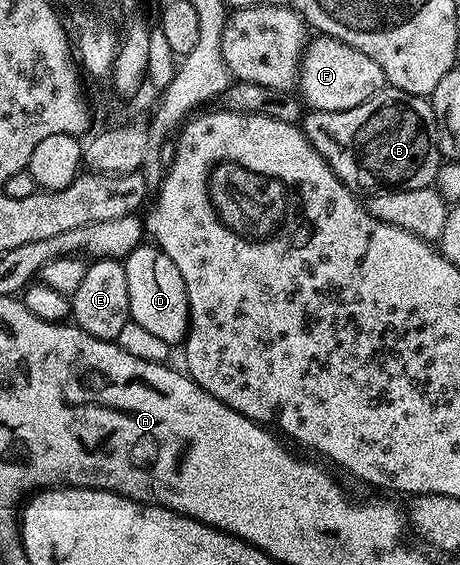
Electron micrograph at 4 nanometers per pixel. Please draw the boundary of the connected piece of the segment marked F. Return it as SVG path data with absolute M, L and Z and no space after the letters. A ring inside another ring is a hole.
M319 34L303 49L303 59L299 62L297 92L308 109L317 112L349 110L353 106L361 106L361 102L365 102L370 96L377 94L383 87L385 87L385 81L381 66L377 66L377 62L373 62L373 58L361 54L361 50L357 50L345 42Z

